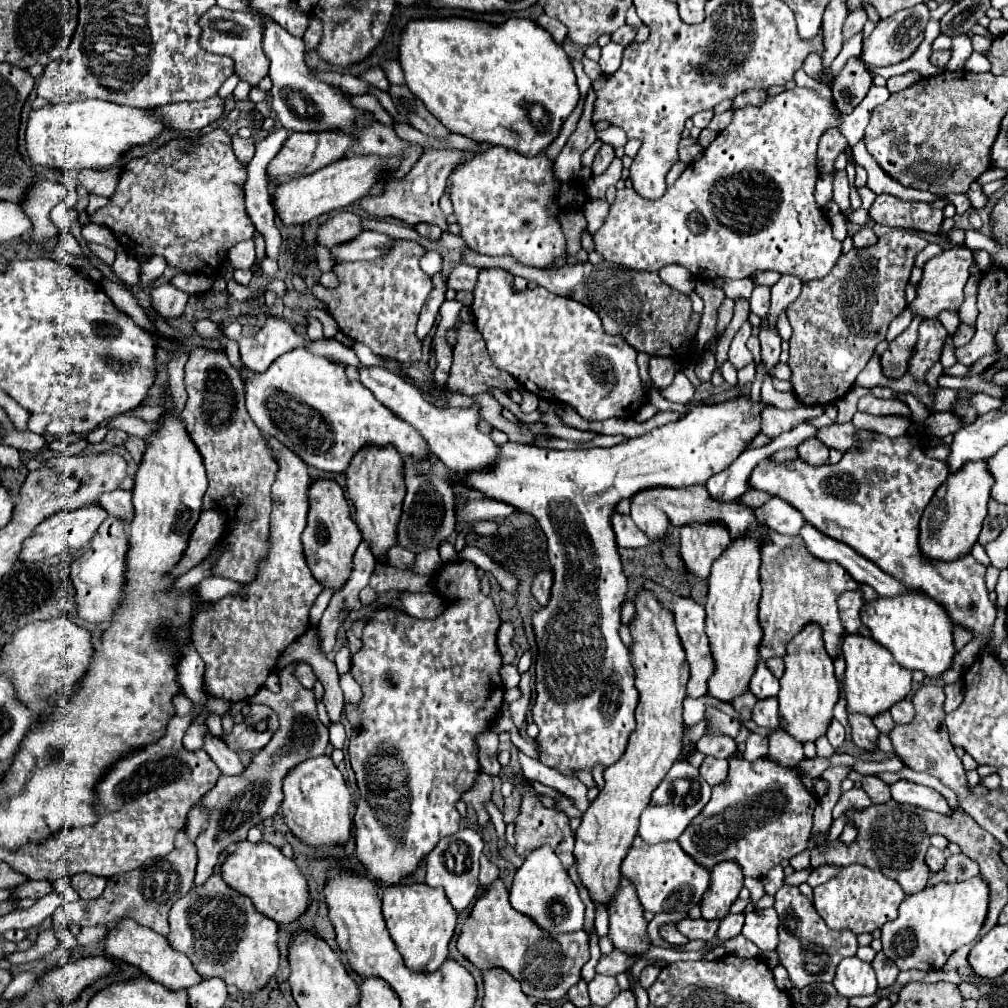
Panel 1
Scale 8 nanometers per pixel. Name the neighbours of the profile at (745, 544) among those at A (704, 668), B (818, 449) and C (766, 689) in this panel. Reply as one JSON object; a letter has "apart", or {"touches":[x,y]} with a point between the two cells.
{"A":{"touches":[709,648]},"B":"apart","C":{"touches":[753,672]}}

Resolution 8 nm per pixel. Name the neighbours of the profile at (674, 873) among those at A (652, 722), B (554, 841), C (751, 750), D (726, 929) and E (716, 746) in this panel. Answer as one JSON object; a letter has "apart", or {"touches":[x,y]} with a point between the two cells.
{"A":{"touches":[626,854]},"B":"apart","C":"apart","D":"apart","E":"apart"}

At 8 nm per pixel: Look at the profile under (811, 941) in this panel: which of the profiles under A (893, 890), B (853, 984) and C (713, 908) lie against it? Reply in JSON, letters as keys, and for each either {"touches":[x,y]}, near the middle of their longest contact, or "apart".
{"A":{"touches":[827,923]},"B":{"touches":[839,963]},"C":"apart"}

